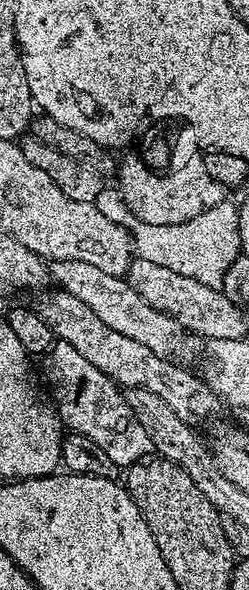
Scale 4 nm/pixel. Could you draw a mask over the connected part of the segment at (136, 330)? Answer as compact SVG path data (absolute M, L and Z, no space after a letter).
M65 259L64 261L52 261L49 265L49 277L58 288L64 289L69 295L81 299L85 307L89 307L97 314L97 319L120 335L133 339L136 343L142 343L149 347L153 355L174 358L175 352L183 345L185 330L167 313L157 311L157 307L151 307L133 291L133 287L123 277L108 275L101 271L101 267L93 267L93 263L81 263L77 259Z

